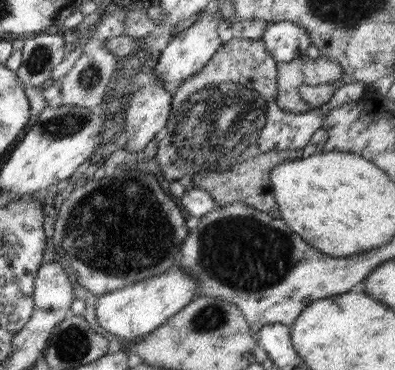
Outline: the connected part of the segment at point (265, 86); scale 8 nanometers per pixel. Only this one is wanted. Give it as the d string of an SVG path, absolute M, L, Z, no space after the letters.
M231 38L224 41L201 71L178 85L177 92L172 95L172 110L155 155L155 161L157 165L161 165L161 173L167 177L167 181L180 180L185 175L193 177L203 173L223 172L231 166L269 151L303 150L310 145L313 134L322 127L329 111L346 103L357 102L365 91L365 83L356 81L341 86L327 103L309 110L308 113L285 111L276 102L277 64L275 58L266 50L262 39Z

